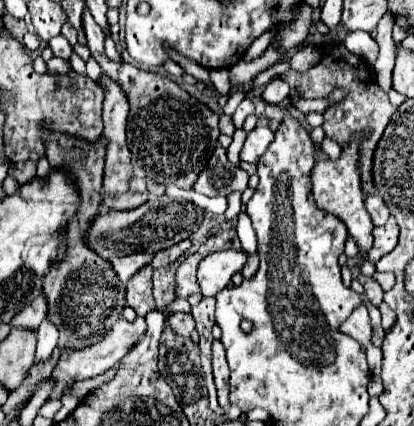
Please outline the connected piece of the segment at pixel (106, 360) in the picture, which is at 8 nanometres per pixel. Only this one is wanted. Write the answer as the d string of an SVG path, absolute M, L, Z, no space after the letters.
M120 317L116 321L116 325L102 337L102 341L86 347L86 349L80 349L80 351L70 351L70 349L64 349L60 359L58 359L58 367L54 369L54 391L52 391L52 399L60 399L62 391L66 387L70 387L72 383L80 381L80 379L88 379L88 377L96 377L96 375L102 375L106 373L110 367L114 367L116 363L120 363L120 359L136 345L136 341L146 333L146 321L144 317L136 317L132 323L126 321L124 317Z

